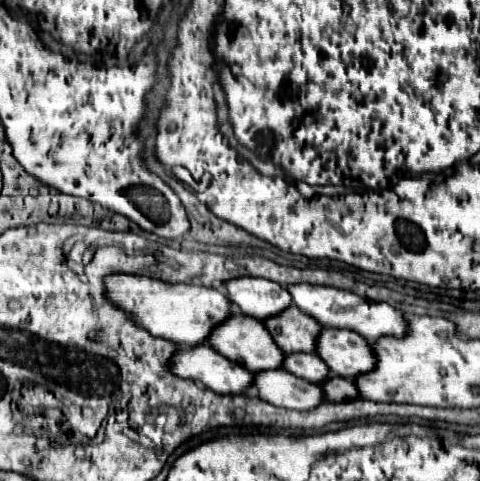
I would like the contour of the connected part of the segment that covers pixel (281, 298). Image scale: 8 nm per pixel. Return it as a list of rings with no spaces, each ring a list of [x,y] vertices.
[[[239,277],[227,283],[229,301],[245,315],[265,321],[291,307],[293,299],[285,287],[261,277]]]

